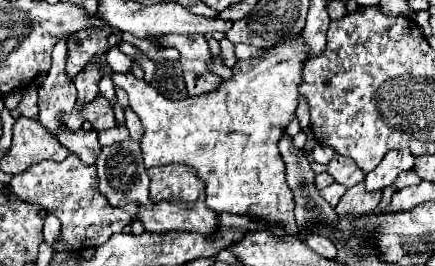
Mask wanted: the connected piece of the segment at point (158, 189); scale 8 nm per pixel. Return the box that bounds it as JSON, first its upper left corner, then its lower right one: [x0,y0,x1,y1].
[151,165,205,203]

